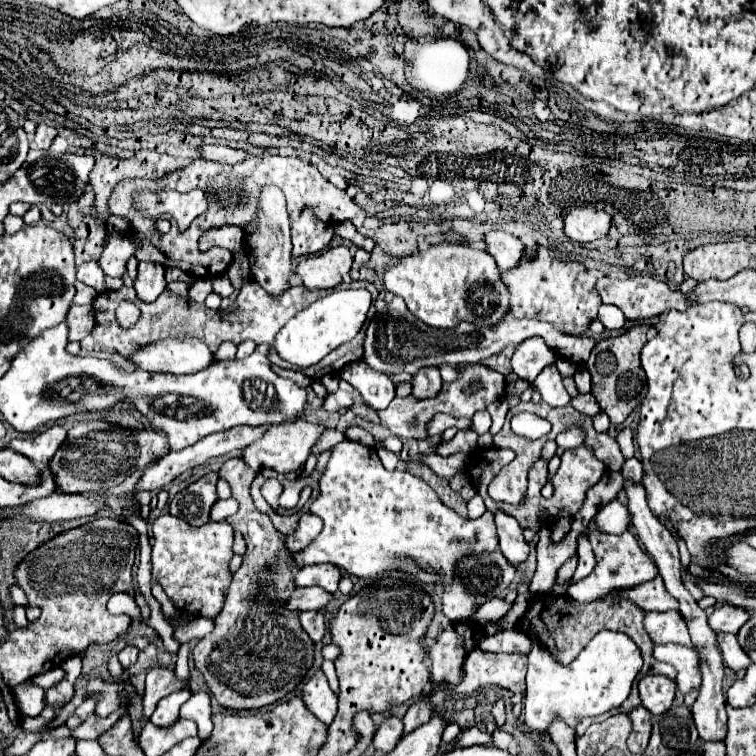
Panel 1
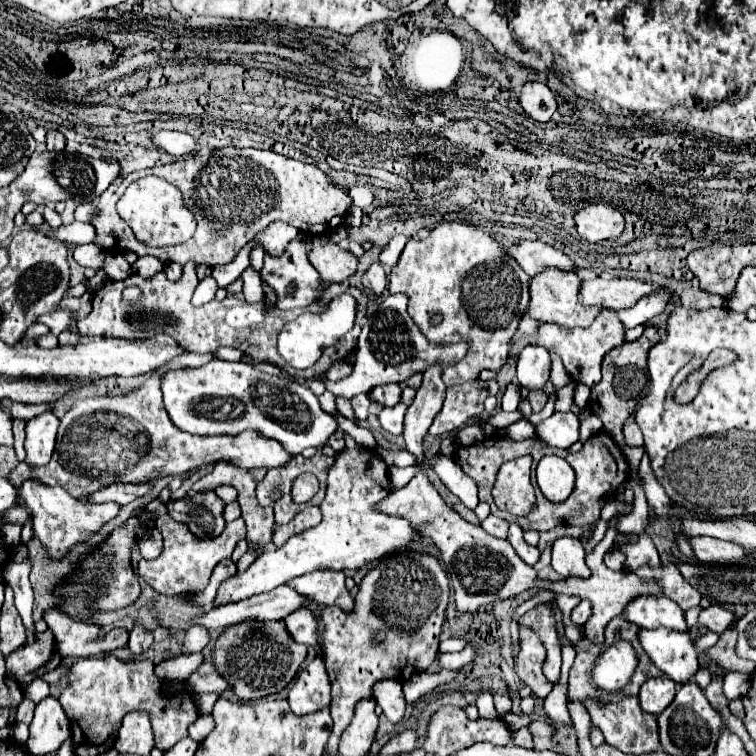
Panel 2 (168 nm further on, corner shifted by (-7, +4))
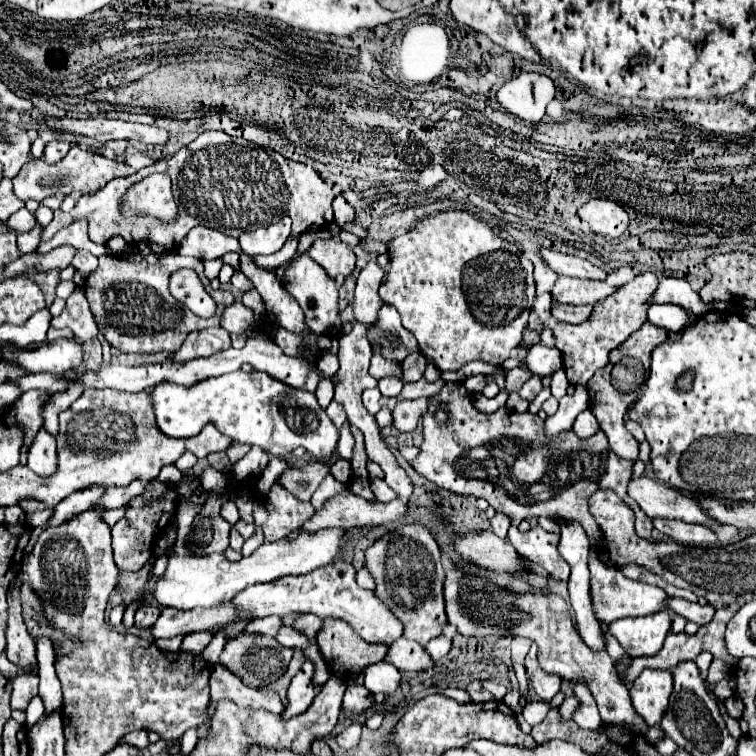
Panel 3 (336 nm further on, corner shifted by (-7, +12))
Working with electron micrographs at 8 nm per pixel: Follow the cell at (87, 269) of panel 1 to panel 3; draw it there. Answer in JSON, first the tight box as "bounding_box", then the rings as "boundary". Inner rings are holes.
{"bounding_box":[72,250,98,276],"boundary":[[[78,250],[76,256],[74,256],[74,260],[72,260],[72,266],[78,272],[82,272],[82,274],[88,276],[88,274],[92,274],[98,268],[98,258],[92,256],[88,250]]]}

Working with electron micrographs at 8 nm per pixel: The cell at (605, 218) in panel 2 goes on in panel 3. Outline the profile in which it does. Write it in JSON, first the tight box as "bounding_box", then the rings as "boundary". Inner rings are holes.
{"bounding_box":[578,198,628,238],"boundary":[[[596,198],[596,200],[590,200],[584,206],[580,206],[578,216],[580,216],[580,220],[590,224],[592,232],[604,234],[610,238],[622,236],[624,230],[628,228],[626,210],[620,204],[616,204],[612,200],[604,200],[604,198]]]}

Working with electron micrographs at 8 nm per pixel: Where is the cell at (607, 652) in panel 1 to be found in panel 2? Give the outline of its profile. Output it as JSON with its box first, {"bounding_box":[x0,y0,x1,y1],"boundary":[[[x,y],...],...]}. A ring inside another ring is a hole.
{"bounding_box":[592,642,638,690],"boundary":[[[616,642],[596,662],[592,676],[602,690],[620,690],[634,674],[638,660],[630,642]]]}

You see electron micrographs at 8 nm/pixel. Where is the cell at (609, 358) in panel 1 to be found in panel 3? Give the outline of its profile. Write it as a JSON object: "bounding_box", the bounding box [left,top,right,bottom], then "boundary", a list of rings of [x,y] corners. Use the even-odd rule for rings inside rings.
{"bounding_box":[586,322,668,460],"boundary":[[[650,322],[642,324],[642,328],[638,332],[634,332],[624,344],[620,344],[616,350],[610,352],[610,362],[602,370],[598,370],[590,378],[590,382],[586,384],[588,394],[590,394],[590,410],[596,416],[600,428],[604,430],[604,434],[608,436],[610,448],[620,458],[638,460],[638,442],[626,430],[624,414],[628,412],[628,408],[638,398],[638,388],[644,384],[644,380],[649,374],[652,351],[658,344],[662,344],[666,338],[668,338],[668,332],[664,328],[658,328],[658,326],[650,324]]]}

